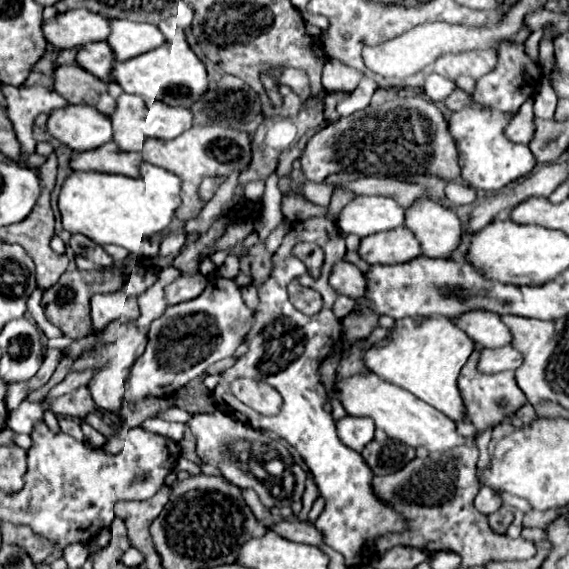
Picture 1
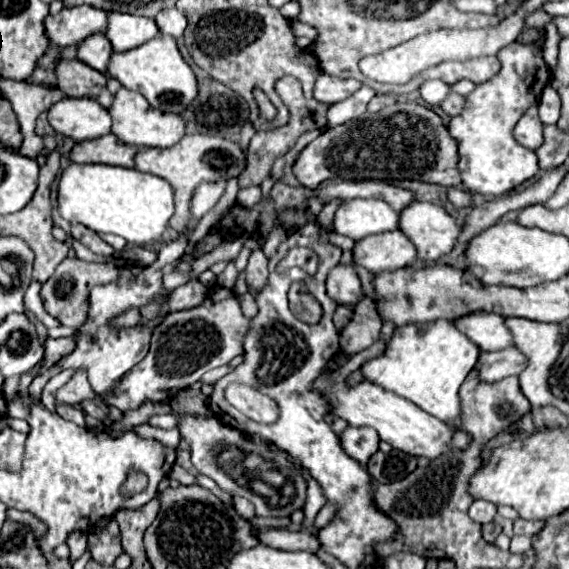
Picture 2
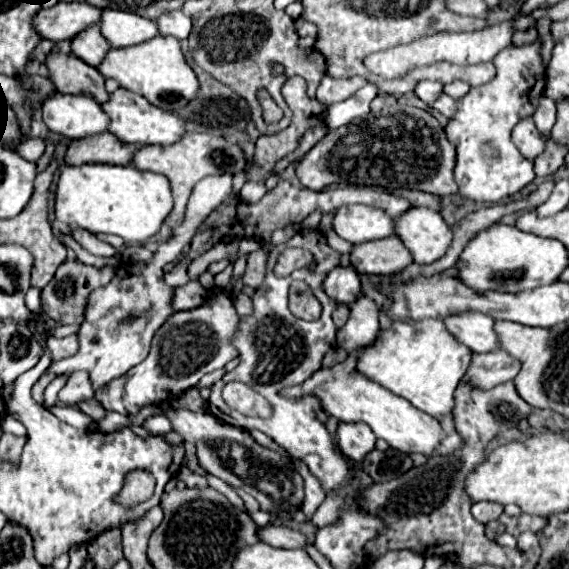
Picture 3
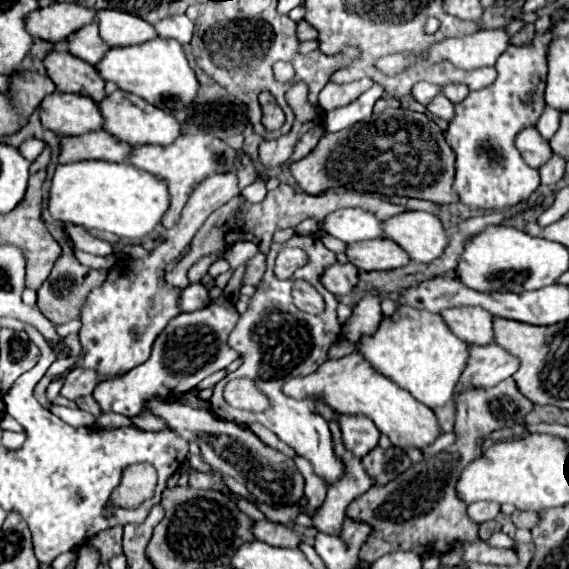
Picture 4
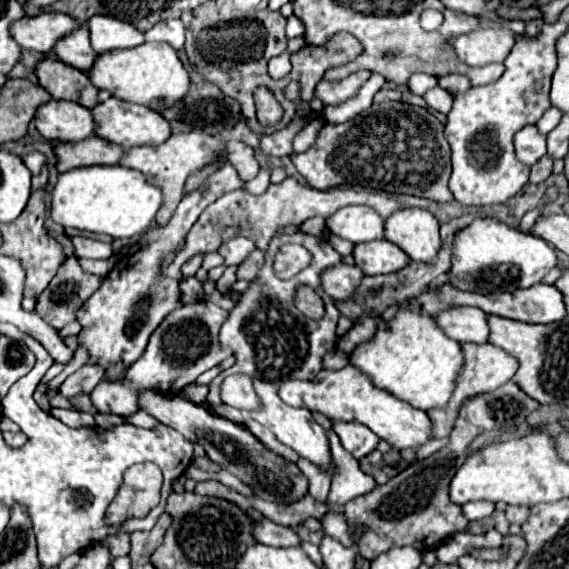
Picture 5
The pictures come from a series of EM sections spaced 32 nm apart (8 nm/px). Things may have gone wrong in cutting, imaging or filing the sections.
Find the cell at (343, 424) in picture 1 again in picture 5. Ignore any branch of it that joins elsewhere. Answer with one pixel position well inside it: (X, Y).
(358, 440)

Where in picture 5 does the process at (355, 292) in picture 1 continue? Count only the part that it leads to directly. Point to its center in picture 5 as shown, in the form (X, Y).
(343, 280)

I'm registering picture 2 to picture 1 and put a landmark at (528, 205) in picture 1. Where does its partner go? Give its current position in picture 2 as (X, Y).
(531, 208)

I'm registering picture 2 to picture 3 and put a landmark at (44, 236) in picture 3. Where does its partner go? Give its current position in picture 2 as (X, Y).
(43, 233)

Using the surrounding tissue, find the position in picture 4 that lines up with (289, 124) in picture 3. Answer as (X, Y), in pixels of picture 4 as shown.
(291, 128)

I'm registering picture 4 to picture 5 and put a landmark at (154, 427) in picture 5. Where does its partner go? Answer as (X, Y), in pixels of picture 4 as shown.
(153, 427)

